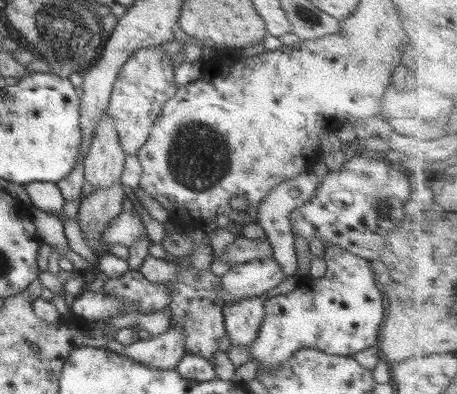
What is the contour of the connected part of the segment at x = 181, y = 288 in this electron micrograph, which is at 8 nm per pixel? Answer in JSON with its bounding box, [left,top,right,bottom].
[138,255,231,360]

